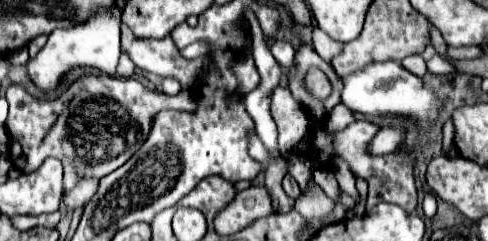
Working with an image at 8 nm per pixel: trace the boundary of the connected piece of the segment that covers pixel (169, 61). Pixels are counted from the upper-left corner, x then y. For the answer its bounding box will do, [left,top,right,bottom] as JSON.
[120,24,206,90]

